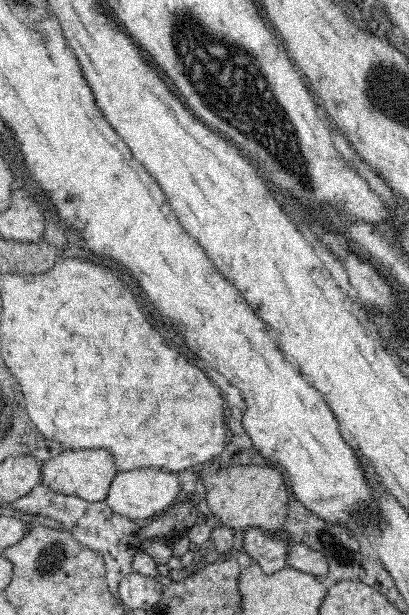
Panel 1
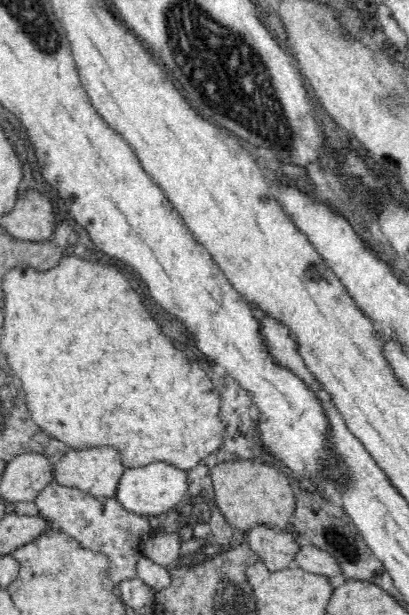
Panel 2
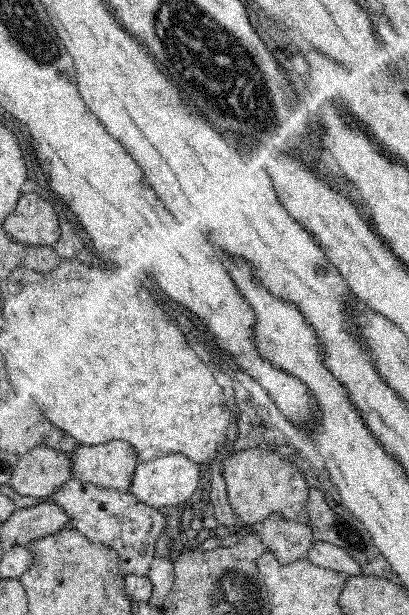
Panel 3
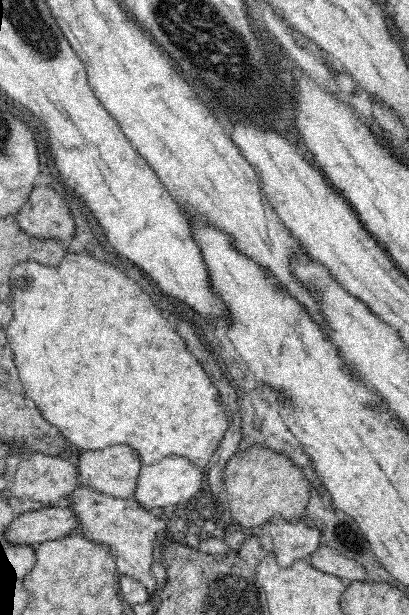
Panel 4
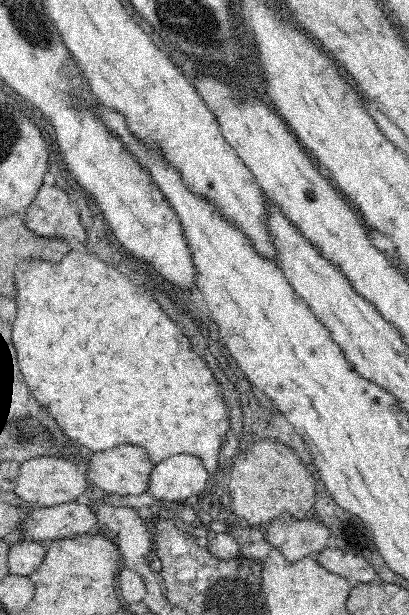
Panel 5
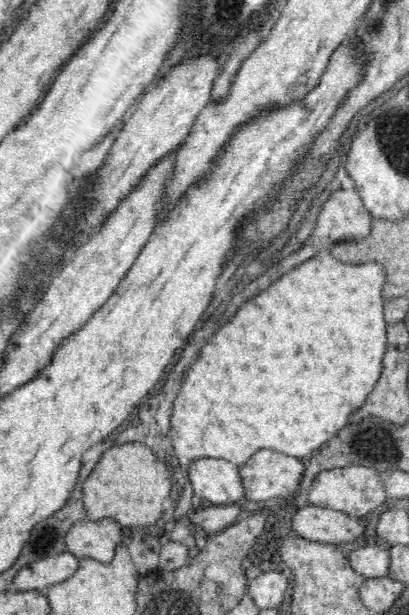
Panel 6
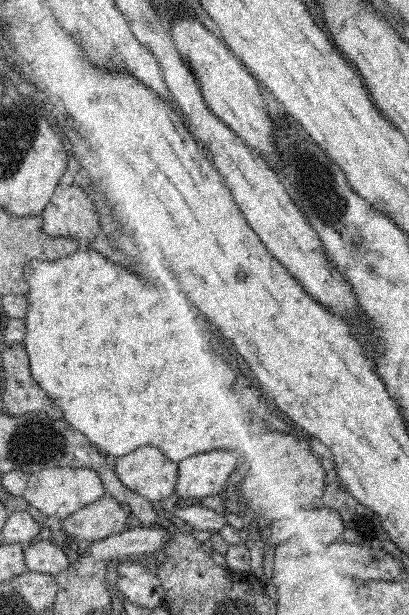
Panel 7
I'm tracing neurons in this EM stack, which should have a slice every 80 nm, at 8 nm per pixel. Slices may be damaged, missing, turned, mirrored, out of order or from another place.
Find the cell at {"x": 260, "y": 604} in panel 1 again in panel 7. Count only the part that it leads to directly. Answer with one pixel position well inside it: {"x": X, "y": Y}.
{"x": 315, "y": 603}

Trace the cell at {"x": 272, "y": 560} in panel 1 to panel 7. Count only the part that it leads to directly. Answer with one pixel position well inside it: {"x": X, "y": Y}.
{"x": 323, "y": 527}

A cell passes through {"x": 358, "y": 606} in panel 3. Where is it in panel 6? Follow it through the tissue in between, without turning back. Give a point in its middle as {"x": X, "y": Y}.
{"x": 6, "y": 613}

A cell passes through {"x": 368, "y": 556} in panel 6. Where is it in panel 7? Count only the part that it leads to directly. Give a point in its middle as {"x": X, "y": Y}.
{"x": 44, "y": 556}

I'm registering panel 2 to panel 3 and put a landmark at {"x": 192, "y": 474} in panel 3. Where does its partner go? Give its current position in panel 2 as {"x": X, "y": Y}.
{"x": 187, "y": 479}

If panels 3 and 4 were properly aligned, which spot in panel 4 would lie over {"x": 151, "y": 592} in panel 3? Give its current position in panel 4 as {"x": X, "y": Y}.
{"x": 146, "y": 597}

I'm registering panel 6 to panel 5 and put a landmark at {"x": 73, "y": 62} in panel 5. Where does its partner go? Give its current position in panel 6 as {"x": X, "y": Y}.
{"x": 330, "y": 68}

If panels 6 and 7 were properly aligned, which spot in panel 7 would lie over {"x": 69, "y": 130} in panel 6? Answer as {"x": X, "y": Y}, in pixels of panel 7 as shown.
{"x": 344, "y": 129}

